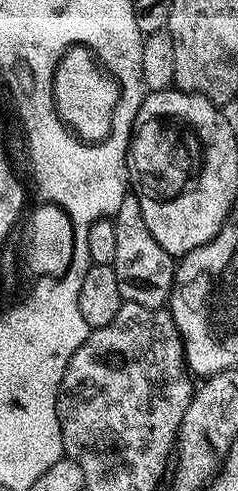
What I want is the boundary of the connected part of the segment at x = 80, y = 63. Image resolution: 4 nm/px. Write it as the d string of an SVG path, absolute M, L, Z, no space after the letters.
M72 45L59 60L54 74L55 111L63 121L81 140L86 143L98 143L111 132L112 116L116 103L119 101L119 86L108 73L107 75L97 66L98 61L90 49L82 45Z

